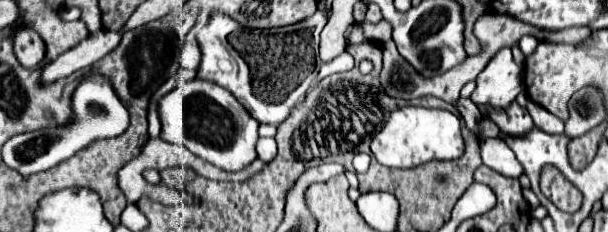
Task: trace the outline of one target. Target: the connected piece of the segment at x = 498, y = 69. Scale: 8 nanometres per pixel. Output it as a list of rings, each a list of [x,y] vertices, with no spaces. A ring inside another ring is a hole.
[[[498,51],[496,57],[486,65],[486,69],[476,79],[476,89],[470,95],[472,103],[480,109],[480,115],[486,119],[486,107],[506,109],[516,95],[524,89],[522,67],[514,63],[512,51]]]

